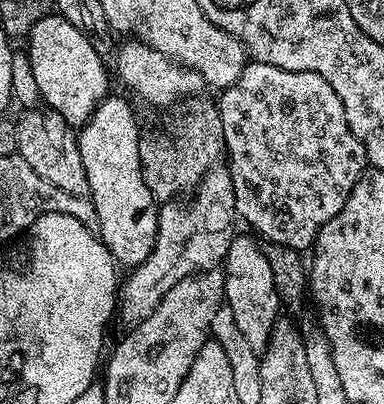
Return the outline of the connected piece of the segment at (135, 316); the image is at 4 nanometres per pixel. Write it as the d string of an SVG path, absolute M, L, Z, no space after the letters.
M212 164L190 197L188 205L179 205L178 200L173 200L158 206L159 222L151 254L130 270L131 278L121 285L117 309L121 317L123 313L128 326L134 327L153 315L157 303L161 303L163 296L177 283L218 266L226 258L227 246L233 236L231 228L237 222L233 179L226 164Z

